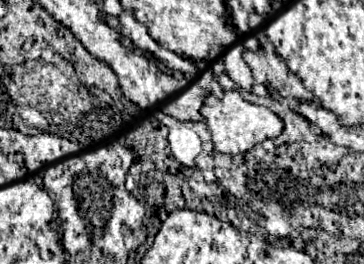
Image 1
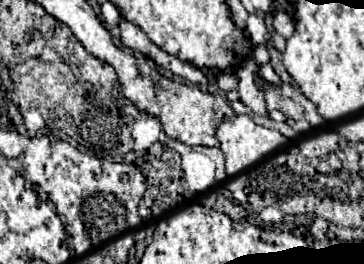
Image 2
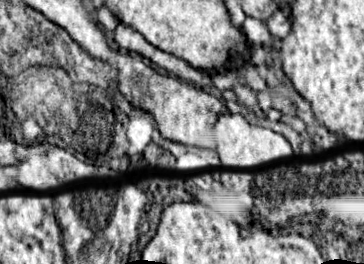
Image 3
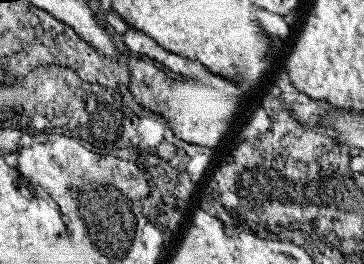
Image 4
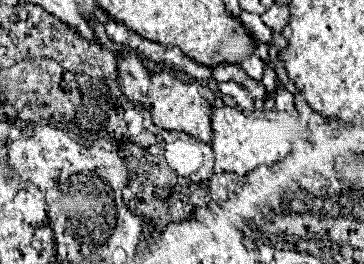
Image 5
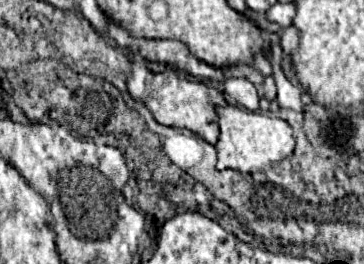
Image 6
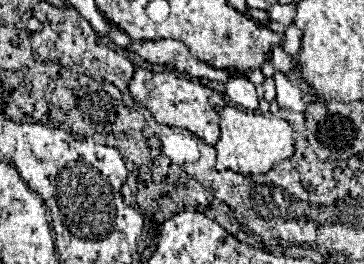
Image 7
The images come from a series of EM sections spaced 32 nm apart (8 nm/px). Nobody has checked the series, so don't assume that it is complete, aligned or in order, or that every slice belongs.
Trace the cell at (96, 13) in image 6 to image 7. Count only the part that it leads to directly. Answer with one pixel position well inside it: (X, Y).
(84, 4)

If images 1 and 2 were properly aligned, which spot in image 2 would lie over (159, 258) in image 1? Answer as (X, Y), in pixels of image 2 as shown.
(158, 253)

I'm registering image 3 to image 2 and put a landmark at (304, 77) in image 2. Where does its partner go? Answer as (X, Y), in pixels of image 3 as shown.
(298, 74)

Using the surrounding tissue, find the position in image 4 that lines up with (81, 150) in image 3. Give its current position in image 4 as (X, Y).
(88, 140)

